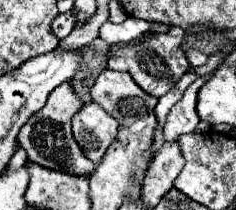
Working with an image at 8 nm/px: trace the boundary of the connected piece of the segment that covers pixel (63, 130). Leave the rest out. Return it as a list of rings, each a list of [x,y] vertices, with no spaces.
[[[63,83],[53,89],[53,93],[47,99],[47,105],[27,119],[27,123],[19,131],[17,141],[27,151],[27,157],[33,163],[39,163],[39,165],[51,167],[51,169],[59,169],[59,171],[67,171],[73,175],[91,175],[91,171],[97,165],[91,163],[83,155],[83,151],[79,149],[79,145],[75,143],[75,139],[71,135],[71,117],[75,115],[75,111],[79,111],[79,105],[83,105],[81,97],[73,91],[73,87],[69,83]]]

